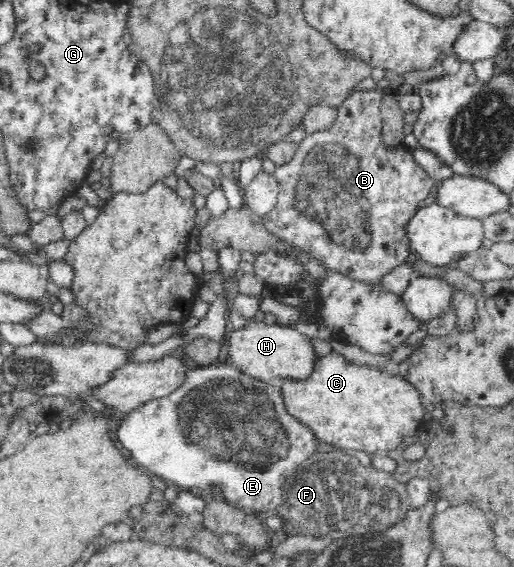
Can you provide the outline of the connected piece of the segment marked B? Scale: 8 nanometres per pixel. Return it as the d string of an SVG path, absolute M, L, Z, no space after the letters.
M373 89L353 92L349 97L342 101L342 105L337 108L337 117L328 129L320 130L310 134L306 134L305 138L299 142L295 149L293 158L287 163L276 166L273 172L273 177L278 182L279 193L277 203L262 216L262 222L271 233L283 238L283 240L293 244L295 247L309 253L313 260L323 264L329 271L341 272L353 279L364 282L371 282L372 284L380 285L380 277L386 274L394 267L406 264L409 255L410 242L406 236L405 226L412 215L415 215L419 209L419 203L425 201L429 197L434 185L434 179L429 176L428 171L415 158L413 158L413 148L405 146L404 143L399 145L385 145L385 138L383 138L383 119L380 109L382 102L382 91Z

